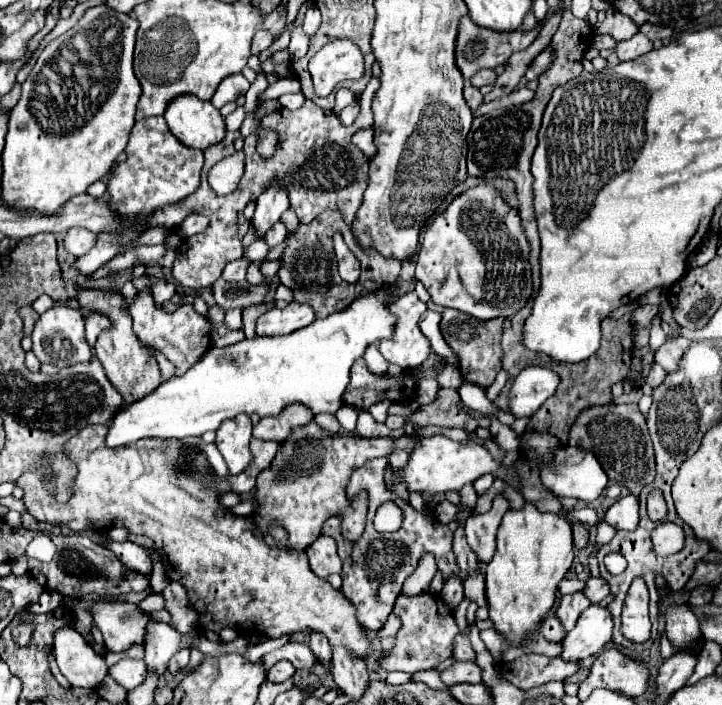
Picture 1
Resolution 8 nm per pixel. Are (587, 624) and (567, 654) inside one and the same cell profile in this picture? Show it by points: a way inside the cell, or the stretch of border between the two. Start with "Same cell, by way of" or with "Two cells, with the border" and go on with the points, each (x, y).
Same cell, by way of (571, 638)

